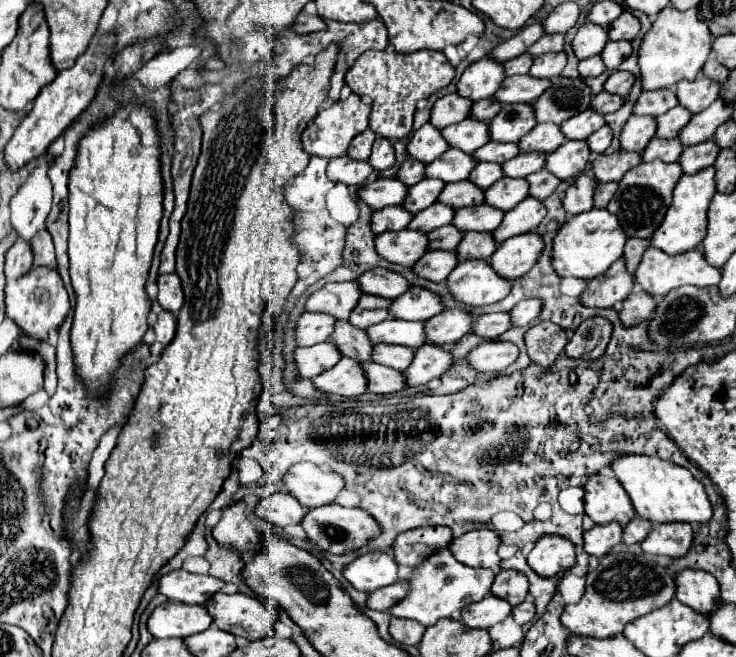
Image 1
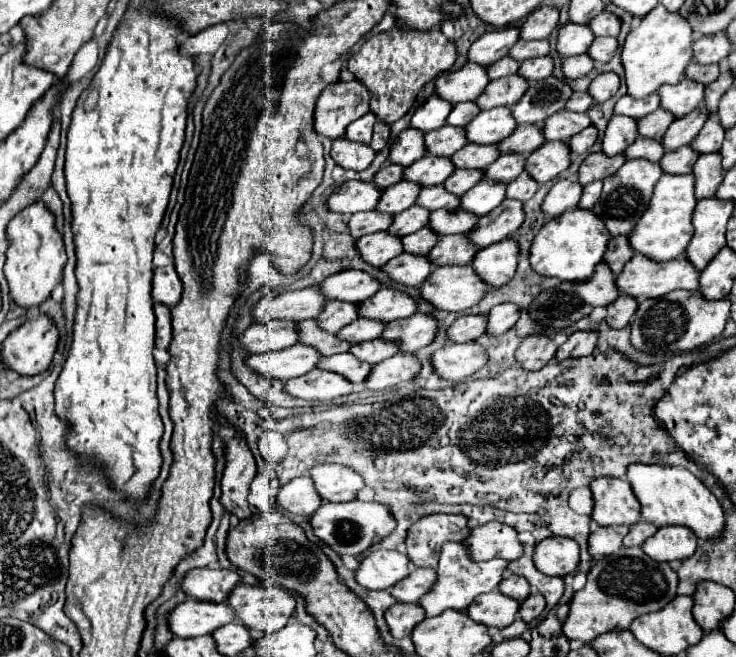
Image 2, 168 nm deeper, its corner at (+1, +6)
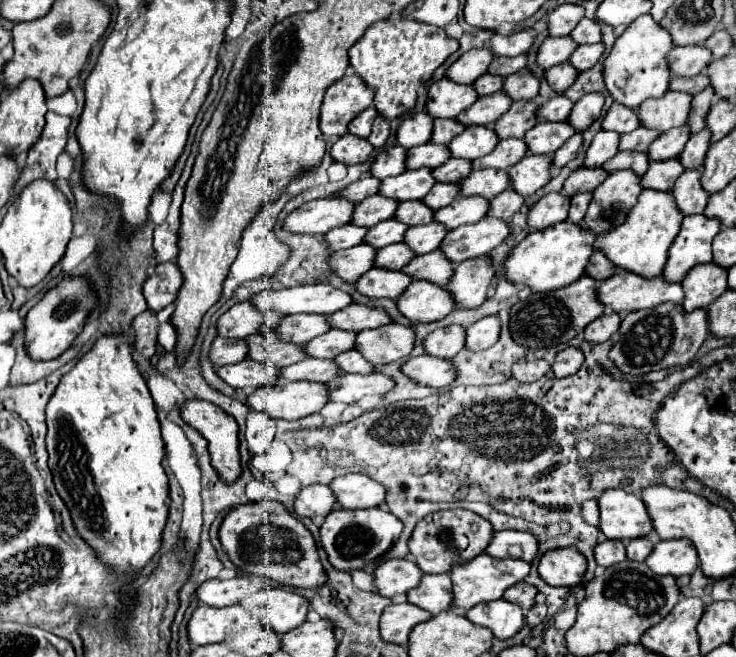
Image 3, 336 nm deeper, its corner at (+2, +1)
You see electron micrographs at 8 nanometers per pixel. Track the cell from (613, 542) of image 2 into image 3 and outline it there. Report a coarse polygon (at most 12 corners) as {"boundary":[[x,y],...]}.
{"boundary":[[606,539],[594,549],[596,563],[602,567],[626,559],[622,541]]}

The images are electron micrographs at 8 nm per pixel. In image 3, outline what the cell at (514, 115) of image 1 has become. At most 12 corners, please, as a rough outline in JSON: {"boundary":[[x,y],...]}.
{"boundary":[[474,125],[454,137],[452,157],[474,161],[500,139],[492,127]]}

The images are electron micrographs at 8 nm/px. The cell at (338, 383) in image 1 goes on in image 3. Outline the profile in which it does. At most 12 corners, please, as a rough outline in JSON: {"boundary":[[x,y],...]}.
{"boundary":[[312,381],[264,385],[248,407],[278,419],[318,413],[328,385]]}

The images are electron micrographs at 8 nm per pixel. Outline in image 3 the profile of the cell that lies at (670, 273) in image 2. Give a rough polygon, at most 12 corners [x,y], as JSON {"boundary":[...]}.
{"boundary":[[622,269],[598,285],[598,299],[624,315],[684,289],[662,275],[646,279]]}

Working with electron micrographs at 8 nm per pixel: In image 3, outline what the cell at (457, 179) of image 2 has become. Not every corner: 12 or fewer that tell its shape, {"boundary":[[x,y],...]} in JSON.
{"boundary":[[438,183],[422,201],[436,211],[460,193],[458,183]]}

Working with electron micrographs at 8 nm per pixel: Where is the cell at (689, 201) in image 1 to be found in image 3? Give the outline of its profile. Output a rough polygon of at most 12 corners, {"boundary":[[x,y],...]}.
{"boundary":[[644,189],[626,225],[596,237],[614,265],[664,271],[684,215],[672,191]]}

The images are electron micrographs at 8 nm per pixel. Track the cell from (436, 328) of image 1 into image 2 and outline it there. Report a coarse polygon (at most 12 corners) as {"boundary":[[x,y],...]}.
{"boundary":[[433,316],[387,322],[383,340],[395,340],[399,352],[415,354],[433,342]]}

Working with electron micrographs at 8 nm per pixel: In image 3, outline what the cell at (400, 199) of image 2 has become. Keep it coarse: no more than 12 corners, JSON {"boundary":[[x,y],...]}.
{"boundary":[[368,197],[356,205],[352,223],[372,227],[392,219],[400,201]]}

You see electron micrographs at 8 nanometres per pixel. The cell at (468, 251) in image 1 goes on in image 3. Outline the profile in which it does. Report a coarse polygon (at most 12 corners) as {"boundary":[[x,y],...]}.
{"boundary":[[442,249],[414,257],[402,271],[442,287],[454,275]]}

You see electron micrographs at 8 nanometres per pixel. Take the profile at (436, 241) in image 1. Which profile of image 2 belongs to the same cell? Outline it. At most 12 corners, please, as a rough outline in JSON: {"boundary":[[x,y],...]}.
{"boundary":[[421,228],[403,236],[403,250],[425,256],[439,236]]}

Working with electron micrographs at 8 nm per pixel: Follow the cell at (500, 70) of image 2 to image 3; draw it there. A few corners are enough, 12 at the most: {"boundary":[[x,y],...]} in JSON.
{"boundary":[[484,73],[474,81],[478,95],[490,95],[504,85],[502,75]]}

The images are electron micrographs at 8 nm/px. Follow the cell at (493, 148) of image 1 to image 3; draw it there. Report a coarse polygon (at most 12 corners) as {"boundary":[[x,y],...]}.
{"boundary":[[448,159],[434,169],[442,183],[458,183],[472,173],[472,161]]}

